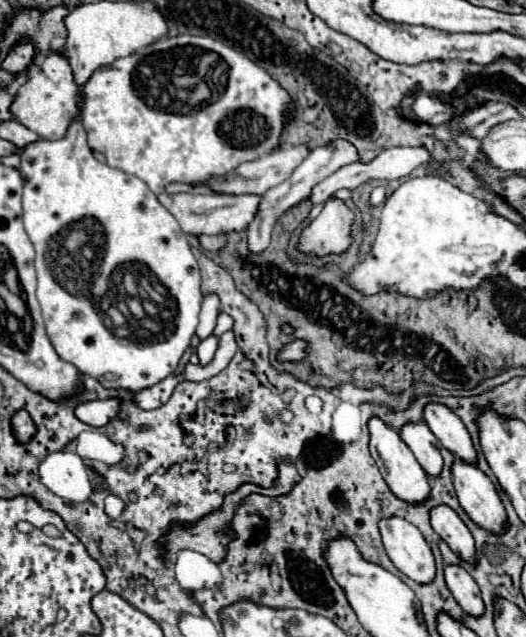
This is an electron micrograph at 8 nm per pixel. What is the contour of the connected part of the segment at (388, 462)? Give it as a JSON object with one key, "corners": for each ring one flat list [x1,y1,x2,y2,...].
{"corners":[[373,417,369,421,369,433,371,433,371,443,369,443,369,451,373,455,373,459,377,461,379,465,379,471,383,475,383,479,387,481,391,493,405,501,405,503,411,503,411,505,417,505,417,503,425,503,431,495,431,487,429,487,429,477,427,473,423,471,423,467,417,463,415,455,411,453,411,449,403,443,403,439,399,437,399,433,391,427,387,427,381,419]]}

